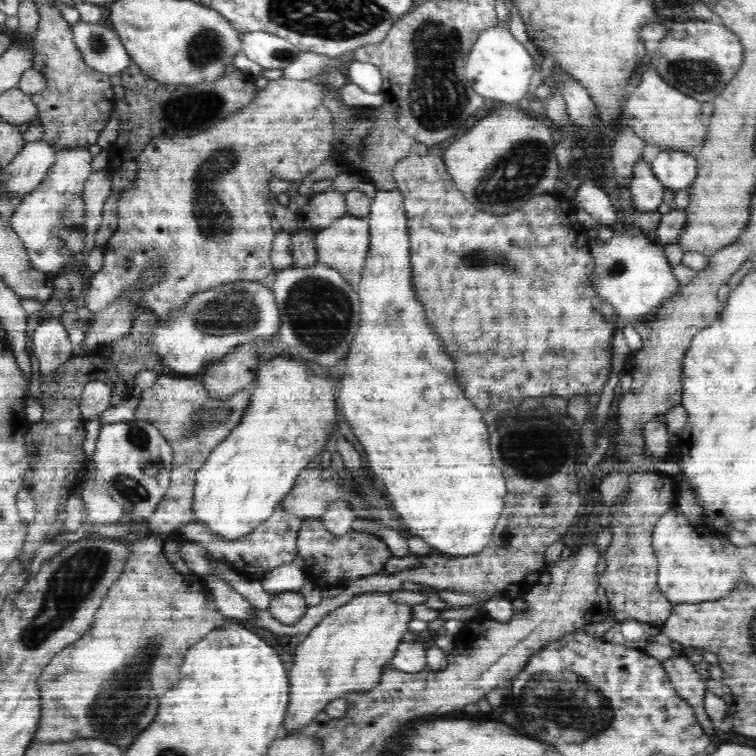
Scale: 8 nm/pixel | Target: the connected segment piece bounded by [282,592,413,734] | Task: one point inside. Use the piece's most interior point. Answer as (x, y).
(348, 651)

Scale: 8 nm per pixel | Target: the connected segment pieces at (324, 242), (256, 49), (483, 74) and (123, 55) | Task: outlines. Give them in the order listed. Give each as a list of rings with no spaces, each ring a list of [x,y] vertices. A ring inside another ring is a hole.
[[[340,215],[330,226],[317,231],[315,236],[317,260],[340,272],[348,283],[357,286],[369,251],[369,215],[357,217]]]
[[[247,32],[241,36],[242,53],[267,69],[285,69],[300,54],[288,40],[268,32]]]
[[[492,24],[480,32],[465,66],[469,84],[482,98],[494,98],[502,102],[518,102],[524,96],[526,101],[530,98],[528,88],[535,73],[534,61],[530,52],[514,38],[506,24]]]
[[[80,19],[72,26],[72,35],[74,35],[76,47],[80,50],[84,63],[92,67],[94,71],[110,75],[111,77],[121,76],[123,70],[132,63],[130,55],[126,53],[126,48],[121,44],[114,28],[110,30],[99,22],[86,23]]]

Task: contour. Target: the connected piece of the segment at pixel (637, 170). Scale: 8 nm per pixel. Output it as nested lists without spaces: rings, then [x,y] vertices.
[[[638,160],[632,174],[629,188],[631,203],[636,212],[656,212],[664,201],[667,190],[657,176],[654,176],[650,163]]]

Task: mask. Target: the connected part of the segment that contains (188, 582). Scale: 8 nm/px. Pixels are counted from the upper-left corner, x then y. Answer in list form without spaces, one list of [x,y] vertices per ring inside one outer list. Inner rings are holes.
[[[151,532],[142,535],[138,539],[129,541],[129,552],[127,560],[124,560],[123,571],[117,578],[117,581],[110,587],[108,594],[103,598],[100,608],[97,608],[96,614],[93,616],[91,627],[72,644],[66,648],[60,649],[49,661],[50,664],[44,668],[37,678],[37,690],[41,696],[41,719],[38,731],[32,743],[51,743],[66,742],[80,738],[97,738],[104,740],[116,746],[130,747],[136,738],[154,722],[156,714],[159,712],[159,698],[169,689],[176,686],[177,681],[181,678],[179,670],[185,659],[187,650],[196,644],[202,637],[206,636],[212,629],[220,629],[224,624],[225,617],[218,614],[213,601],[213,596],[205,586],[205,580],[196,576],[193,570],[190,570],[186,562],[180,557],[180,546],[186,538],[175,536],[171,533],[158,535]]]

